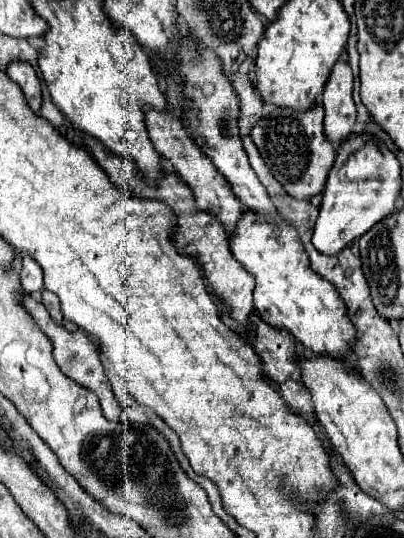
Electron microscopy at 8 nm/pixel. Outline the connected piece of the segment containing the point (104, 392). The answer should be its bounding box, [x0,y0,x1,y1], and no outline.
[22,292,126,422]

